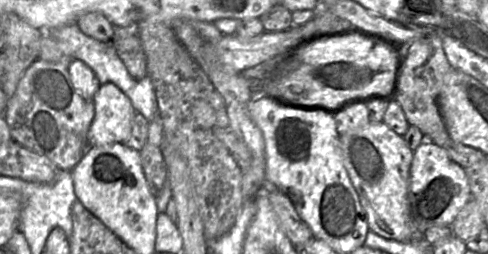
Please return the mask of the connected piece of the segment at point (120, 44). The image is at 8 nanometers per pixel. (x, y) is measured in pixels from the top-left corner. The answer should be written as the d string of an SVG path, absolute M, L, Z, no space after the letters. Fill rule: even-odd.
M135 26L114 27L110 43L134 80L142 80L147 76L145 54Z

